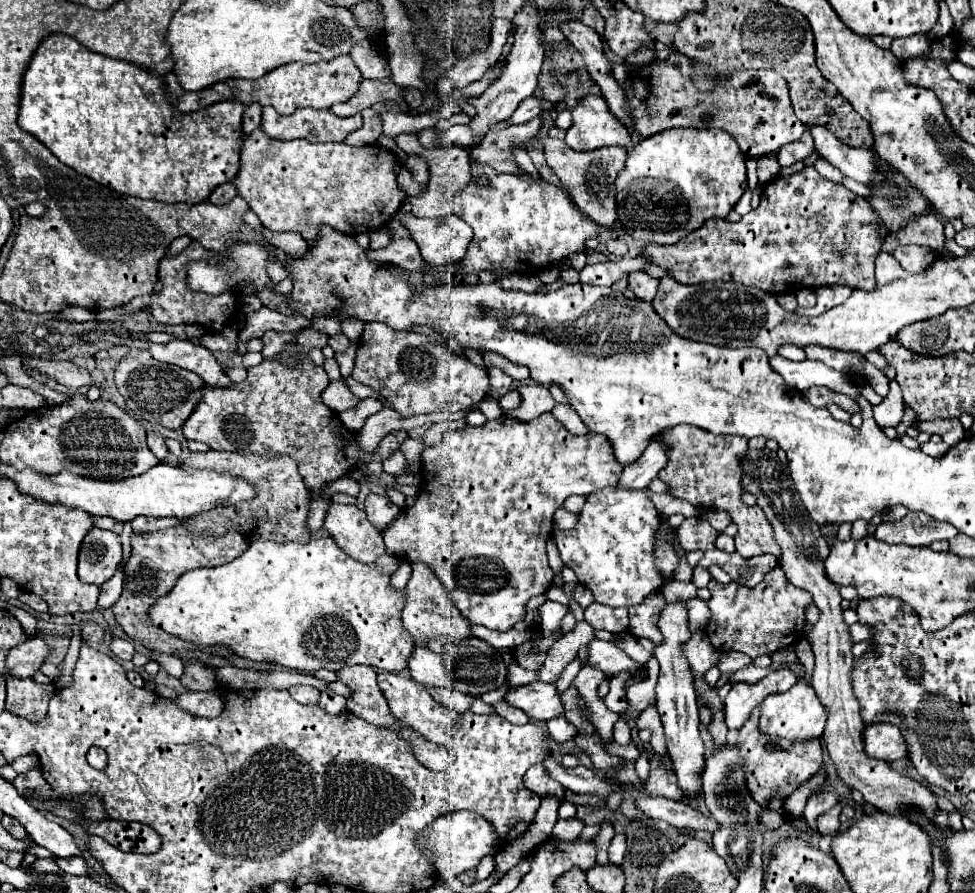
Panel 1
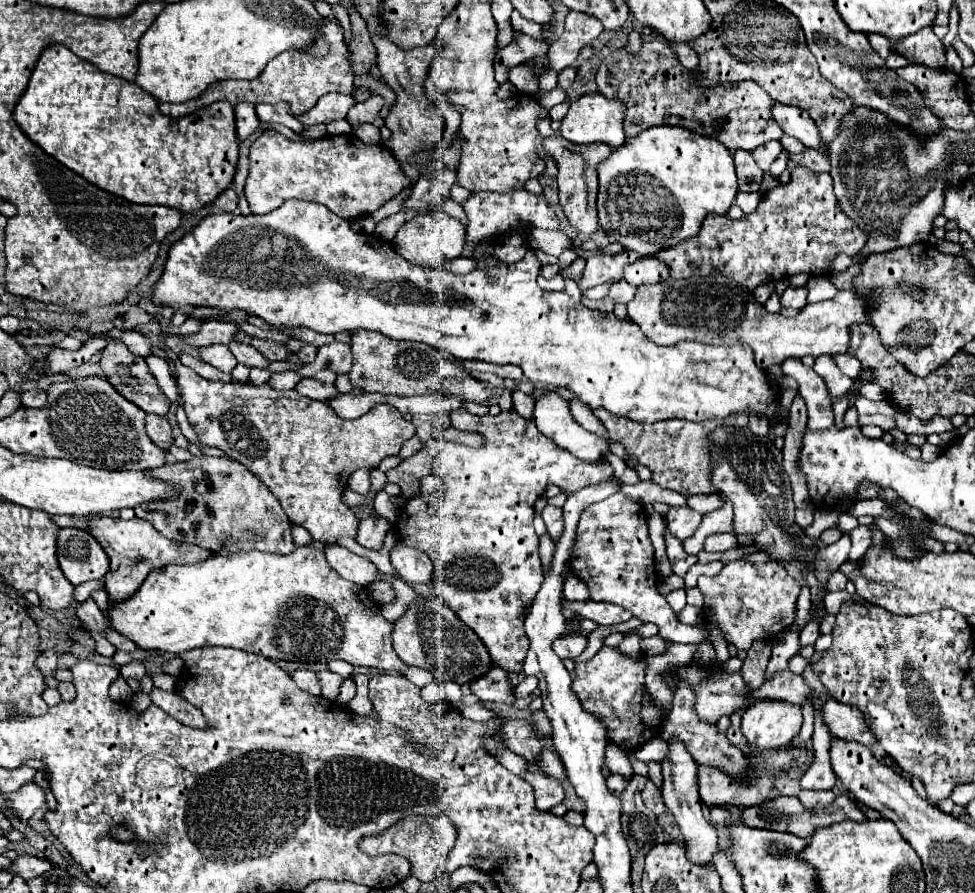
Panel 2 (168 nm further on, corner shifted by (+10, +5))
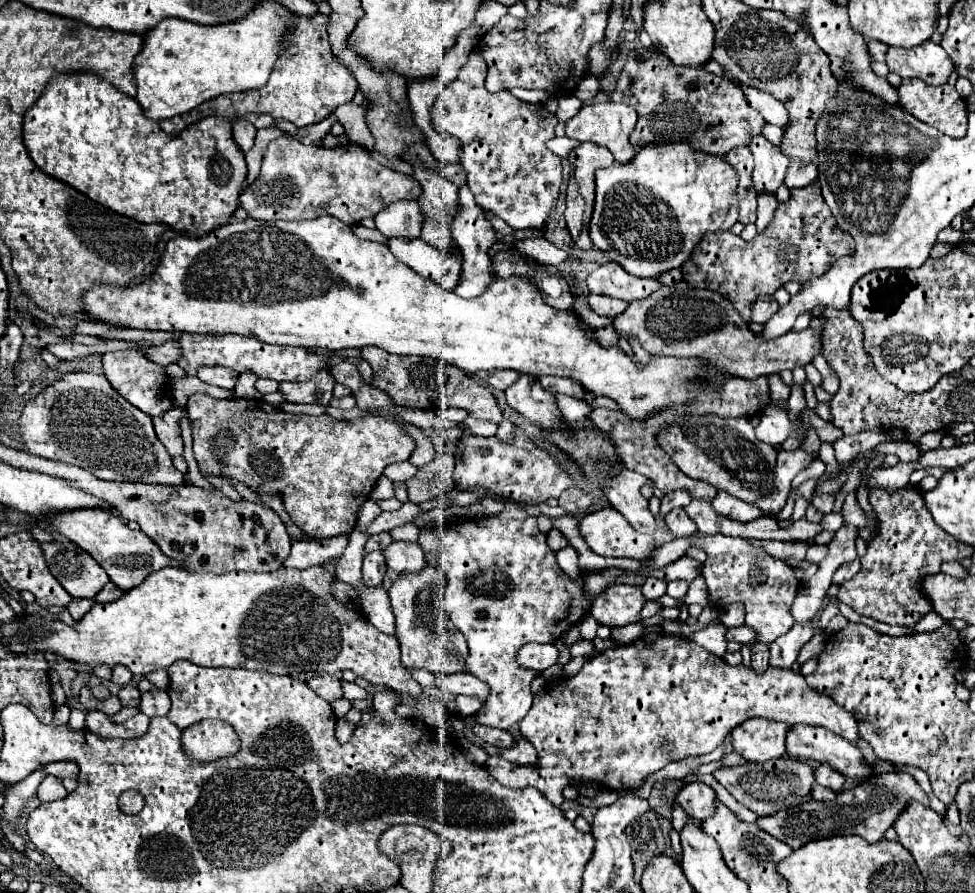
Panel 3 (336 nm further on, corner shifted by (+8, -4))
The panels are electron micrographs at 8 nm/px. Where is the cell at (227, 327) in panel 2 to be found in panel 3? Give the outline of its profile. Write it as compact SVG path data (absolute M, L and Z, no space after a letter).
M167 341L163 345L149 345L149 343L143 343L141 345L143 351L145 351L145 357L157 365L163 365L167 367L169 363L175 363L179 359L179 345L177 341Z

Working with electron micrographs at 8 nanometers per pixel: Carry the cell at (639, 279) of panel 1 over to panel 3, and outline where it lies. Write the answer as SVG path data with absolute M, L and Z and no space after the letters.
M589 295L588 304L597 315L605 315L605 317L615 317L619 313L623 313L627 309L627 301L621 299L613 299L613 297L603 297L603 295Z

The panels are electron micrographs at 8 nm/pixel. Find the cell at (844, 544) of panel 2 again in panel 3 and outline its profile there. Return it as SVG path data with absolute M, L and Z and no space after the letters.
M813 623L793 625L793 629L787 635L775 639L769 645L769 651L771 651L769 663L773 667L791 667L797 661L799 649L813 637L813 627L811 625Z

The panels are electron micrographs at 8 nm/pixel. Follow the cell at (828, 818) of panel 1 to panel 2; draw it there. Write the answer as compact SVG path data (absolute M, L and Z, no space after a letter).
M801 790L799 800L807 810L813 810L813 808L829 806L829 802L835 800L835 794L831 790Z

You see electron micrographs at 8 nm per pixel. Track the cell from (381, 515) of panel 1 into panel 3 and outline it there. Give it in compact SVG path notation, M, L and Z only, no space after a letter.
M373 551L363 559L363 583L367 587L379 587L385 577L385 563L383 563L383 553Z

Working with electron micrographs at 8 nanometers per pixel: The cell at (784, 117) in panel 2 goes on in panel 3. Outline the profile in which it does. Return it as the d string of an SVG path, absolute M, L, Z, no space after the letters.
M735 81L735 83L741 87L747 103L755 111L759 111L767 123L779 125L781 129L787 127L787 109L783 107L783 103L779 103L779 99L775 99L771 93L765 93L761 89L751 87L751 85L745 85L741 81Z

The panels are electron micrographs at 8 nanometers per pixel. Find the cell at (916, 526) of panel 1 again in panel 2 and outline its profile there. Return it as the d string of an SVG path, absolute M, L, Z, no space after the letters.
M857 526L855 530L851 530L851 552L849 552L849 560L859 560L861 554L871 546L871 536L873 536L875 526Z

